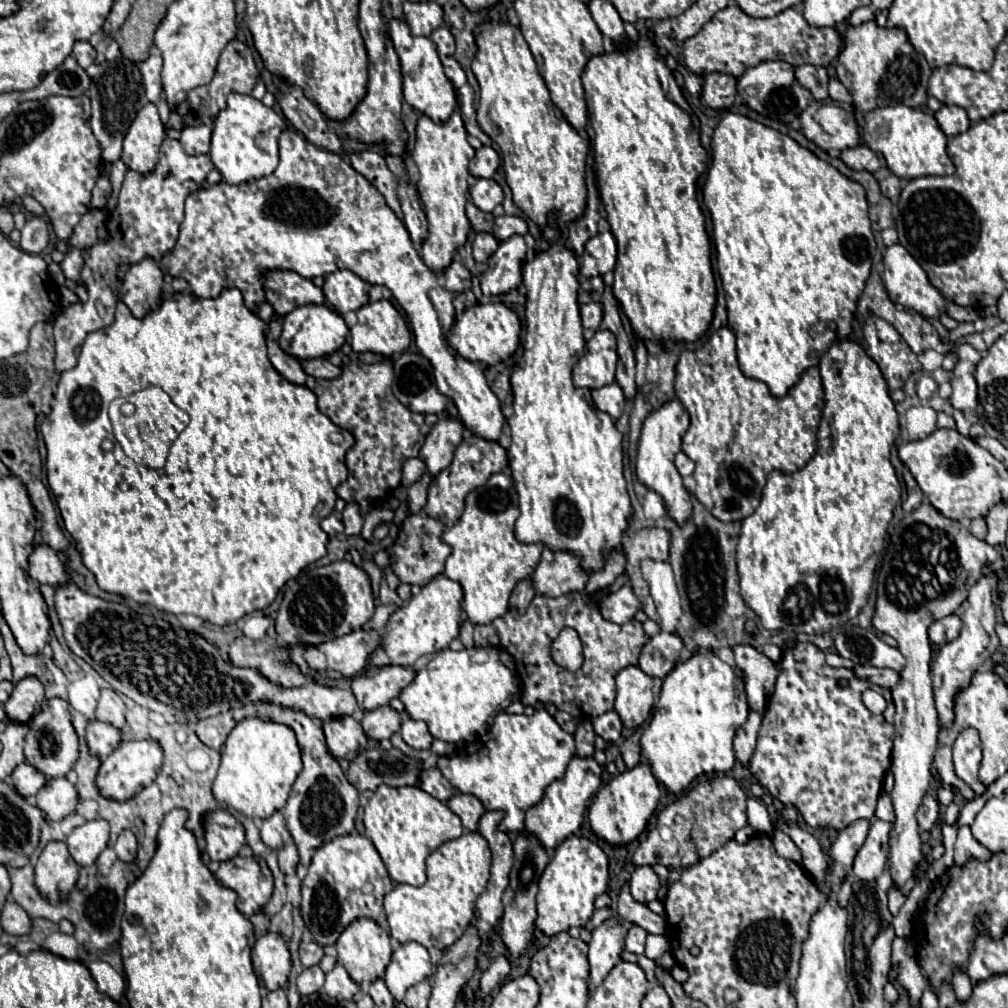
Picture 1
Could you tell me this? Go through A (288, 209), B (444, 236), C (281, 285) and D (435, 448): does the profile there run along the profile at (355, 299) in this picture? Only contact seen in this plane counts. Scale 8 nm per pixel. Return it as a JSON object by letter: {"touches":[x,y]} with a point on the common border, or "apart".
{"A":{"touches":[352,272]},"B":"apart","C":{"touches":[323,295]},"D":"apart"}

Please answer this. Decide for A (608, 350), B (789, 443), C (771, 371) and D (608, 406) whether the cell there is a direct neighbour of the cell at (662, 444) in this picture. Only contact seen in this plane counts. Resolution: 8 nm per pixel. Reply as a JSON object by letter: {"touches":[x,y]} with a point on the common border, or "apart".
{"A":"apart","B":{"touches":[689,419]},"C":"apart","D":"apart"}

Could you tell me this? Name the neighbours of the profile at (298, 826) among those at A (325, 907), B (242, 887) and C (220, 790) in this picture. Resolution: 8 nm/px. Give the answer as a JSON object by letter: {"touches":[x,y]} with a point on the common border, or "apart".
{"A":{"touches":[324,843]},"B":"apart","C":{"touches":[297,776]}}

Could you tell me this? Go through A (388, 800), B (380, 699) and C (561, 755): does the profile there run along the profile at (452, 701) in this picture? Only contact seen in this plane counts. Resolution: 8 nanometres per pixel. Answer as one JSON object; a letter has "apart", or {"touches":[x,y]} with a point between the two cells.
{"A":"apart","B":{"touches":[408,685]},"C":{"touches":[493,721]}}

